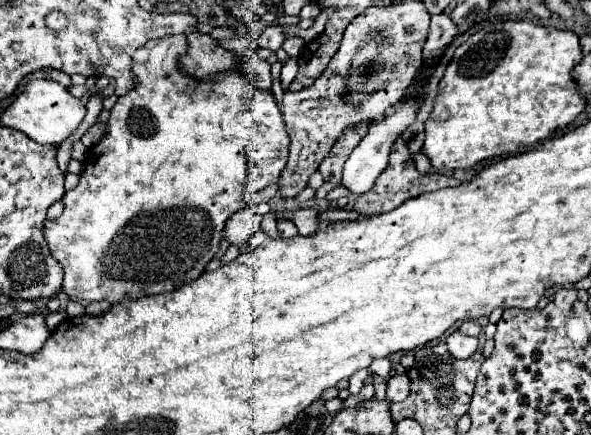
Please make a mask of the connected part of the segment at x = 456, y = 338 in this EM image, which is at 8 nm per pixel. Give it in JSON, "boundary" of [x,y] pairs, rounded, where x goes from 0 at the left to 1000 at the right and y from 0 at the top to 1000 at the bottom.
{"boundary":[[[777,761],[763,766],[756,779],[753,779],[756,798],[760,798],[760,811],[770,821],[770,825],[790,825],[797,821],[807,802],[810,802],[810,779],[807,775],[790,775]]]}

